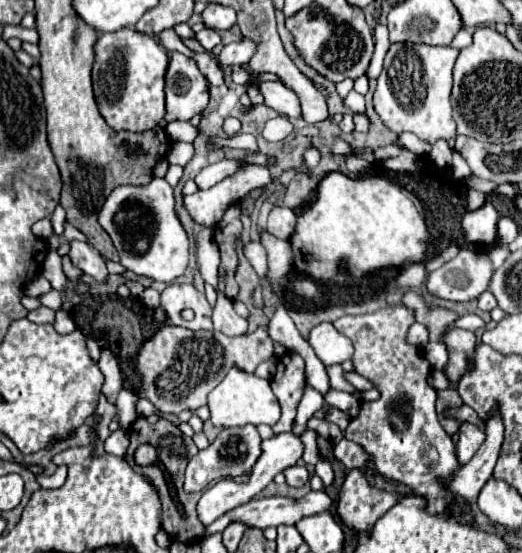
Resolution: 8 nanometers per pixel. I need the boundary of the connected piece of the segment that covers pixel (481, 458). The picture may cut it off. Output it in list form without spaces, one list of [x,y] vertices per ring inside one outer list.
[[[494,417],[492,421],[486,423],[484,445],[478,449],[478,453],[472,457],[470,463],[462,465],[460,471],[452,475],[452,483],[448,483],[448,491],[452,491],[452,495],[460,495],[460,499],[464,501],[476,501],[480,489],[494,471],[502,439],[504,439],[504,425],[500,417]]]

